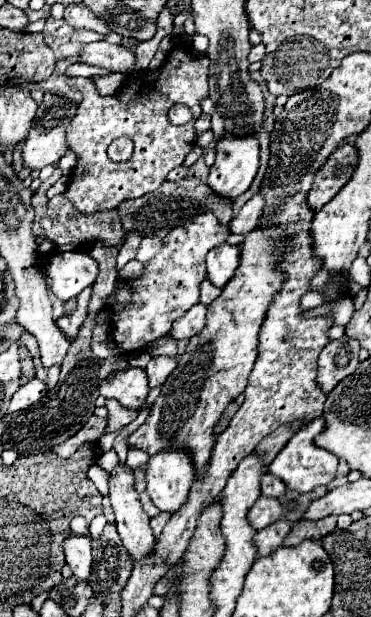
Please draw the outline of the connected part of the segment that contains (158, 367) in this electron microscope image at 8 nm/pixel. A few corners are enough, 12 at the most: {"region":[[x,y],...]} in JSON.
{"region":[[154,357],[146,367],[150,389],[174,369],[174,357]]}

